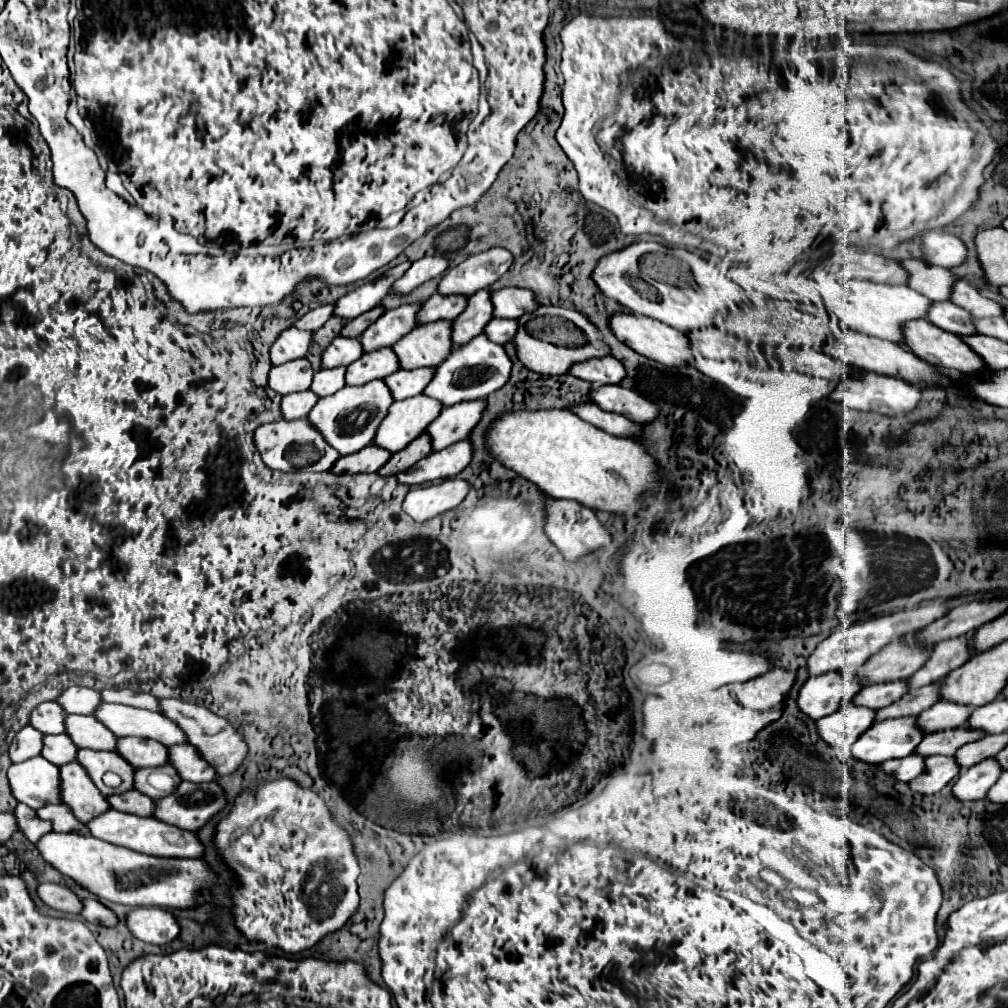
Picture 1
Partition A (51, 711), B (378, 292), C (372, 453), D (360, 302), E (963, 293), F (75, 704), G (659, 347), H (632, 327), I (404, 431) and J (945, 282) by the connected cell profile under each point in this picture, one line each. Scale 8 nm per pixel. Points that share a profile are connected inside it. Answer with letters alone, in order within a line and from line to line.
A
B D
C
E
F
G H
I
J

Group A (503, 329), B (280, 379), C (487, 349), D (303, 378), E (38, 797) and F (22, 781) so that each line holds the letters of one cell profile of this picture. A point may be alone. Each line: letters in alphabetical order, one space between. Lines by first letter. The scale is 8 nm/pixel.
A
B D
C
E F

